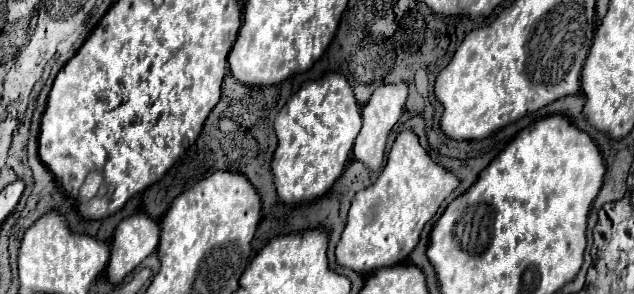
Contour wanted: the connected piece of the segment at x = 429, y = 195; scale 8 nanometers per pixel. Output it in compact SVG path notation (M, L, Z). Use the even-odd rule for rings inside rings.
M402 130L388 154L388 162L378 180L360 190L350 206L348 222L336 246L336 260L340 266L352 268L360 274L370 274L384 266L400 264L418 246L422 228L438 212L440 204L460 186L456 174L436 164L420 146L414 130ZM376 208L376 220L366 220L366 210Z

